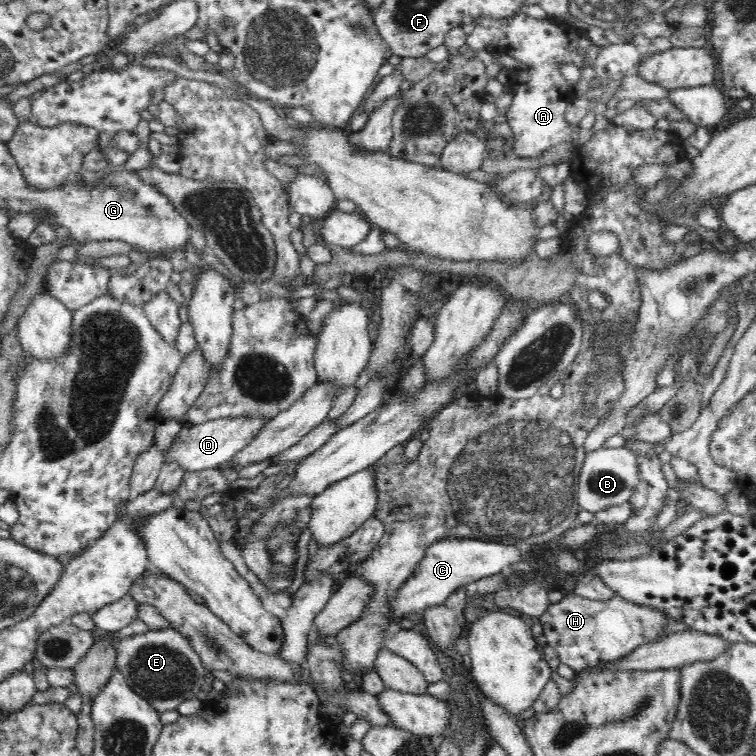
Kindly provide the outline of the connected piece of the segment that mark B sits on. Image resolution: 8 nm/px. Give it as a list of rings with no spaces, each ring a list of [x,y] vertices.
[[[626,446],[622,448],[603,448],[585,455],[583,466],[578,476],[577,492],[575,499],[580,509],[598,513],[613,506],[620,506],[636,494],[640,486],[640,461],[638,453],[630,451]]]

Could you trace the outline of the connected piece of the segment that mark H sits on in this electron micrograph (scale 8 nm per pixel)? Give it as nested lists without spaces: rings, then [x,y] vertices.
[[[574,592],[550,604],[539,616],[539,622],[540,632],[547,638],[547,644],[557,651],[561,663],[579,672],[598,662],[618,660],[636,646],[662,638],[665,635],[662,626],[668,622],[668,617],[658,609],[638,606],[616,594],[610,600],[599,601]]]

